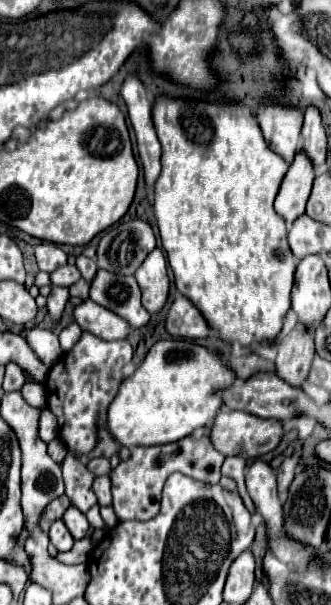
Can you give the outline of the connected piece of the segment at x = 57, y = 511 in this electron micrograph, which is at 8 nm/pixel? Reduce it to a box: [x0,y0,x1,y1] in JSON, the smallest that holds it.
[38,495,70,533]

